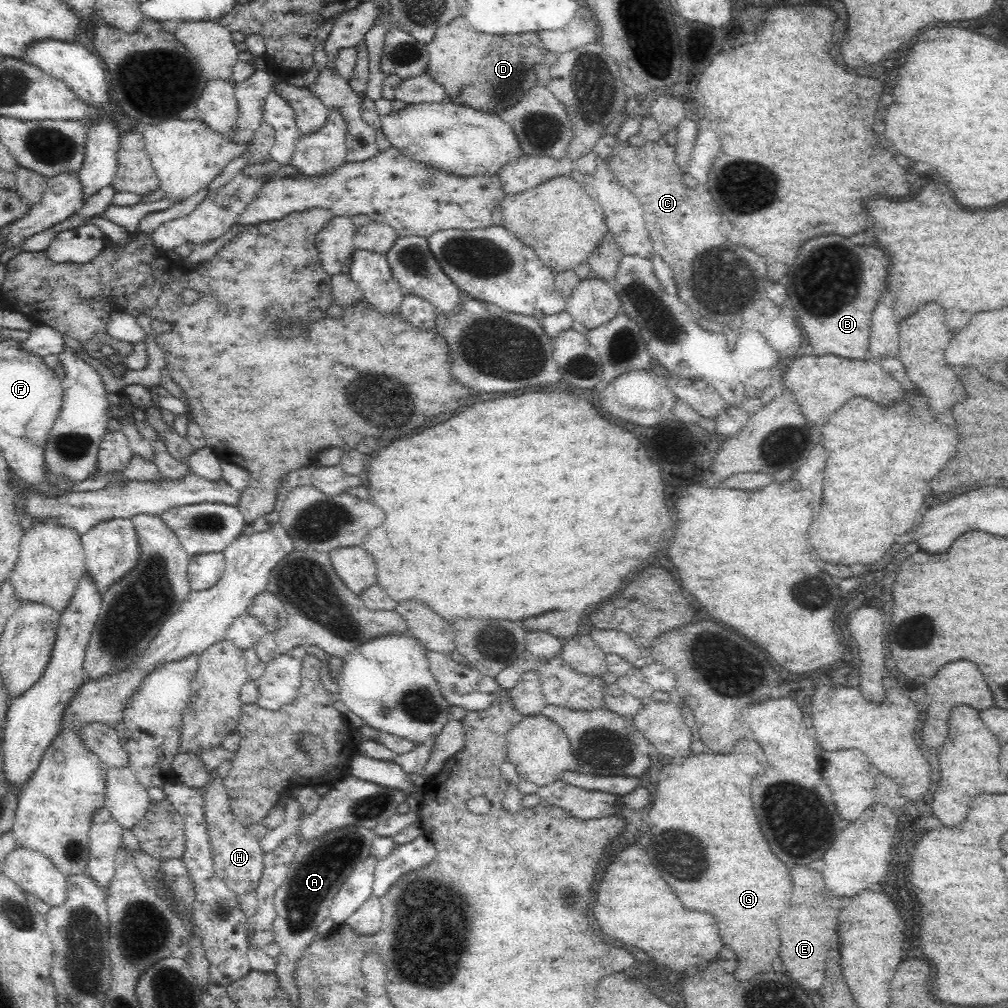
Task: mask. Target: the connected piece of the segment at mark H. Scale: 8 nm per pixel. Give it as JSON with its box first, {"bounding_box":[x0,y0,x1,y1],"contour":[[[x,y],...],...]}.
{"bounding_box":[203,779,263,896],"contour":[[[223,779],[210,780],[203,788],[205,795],[205,819],[207,820],[207,834],[213,858],[213,868],[217,876],[222,879],[230,890],[238,896],[256,889],[263,873],[263,850],[247,827],[245,827],[231,811],[228,795]]]}

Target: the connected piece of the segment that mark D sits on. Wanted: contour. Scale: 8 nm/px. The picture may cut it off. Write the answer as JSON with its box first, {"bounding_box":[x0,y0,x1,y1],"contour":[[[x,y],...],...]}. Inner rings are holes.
{"bounding_box":[427,15,546,115],"contour":[[[460,15],[454,18],[450,24],[439,26],[435,38],[427,43],[430,59],[427,71],[436,82],[444,86],[448,94],[447,101],[451,97],[451,102],[455,100],[457,104],[465,104],[474,107],[476,110],[486,110],[499,115],[502,110],[506,110],[506,106],[510,106],[510,102],[516,102],[526,90],[532,88],[532,80],[538,81],[534,66],[538,66],[538,62],[544,56],[546,49],[543,45],[540,42],[540,34],[538,33],[508,35],[478,33],[468,22],[468,19],[464,15]],[[461,86],[465,88],[464,94],[454,97]]]}

